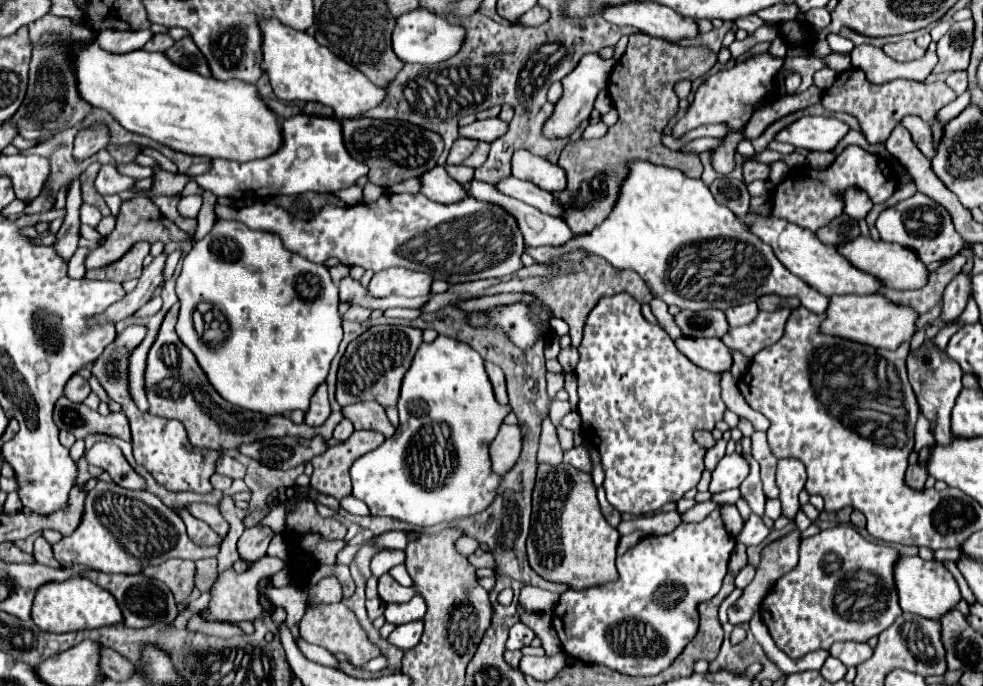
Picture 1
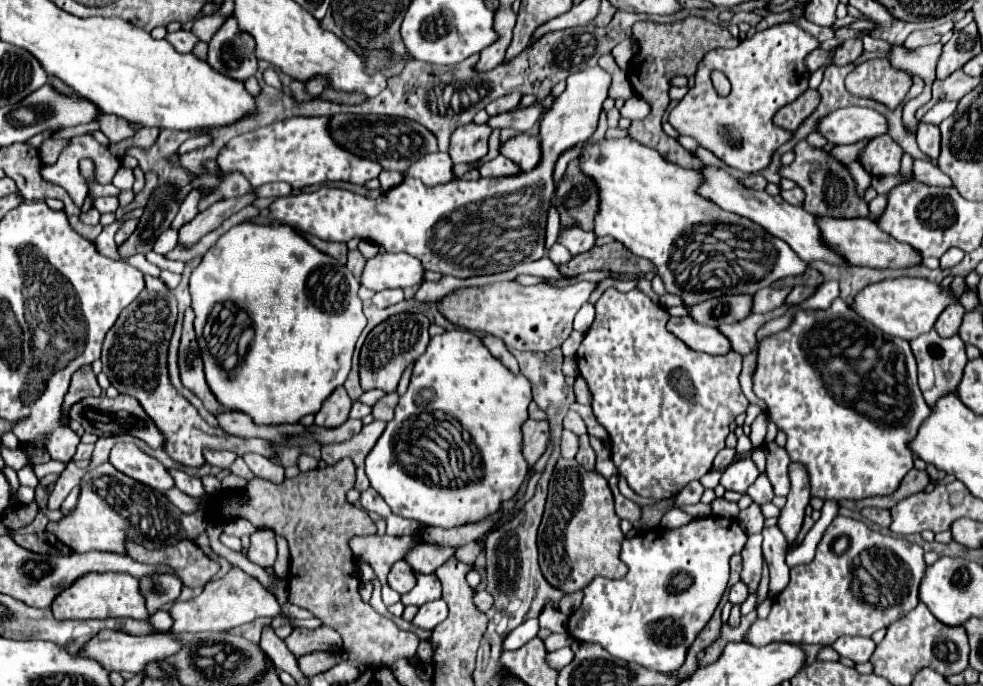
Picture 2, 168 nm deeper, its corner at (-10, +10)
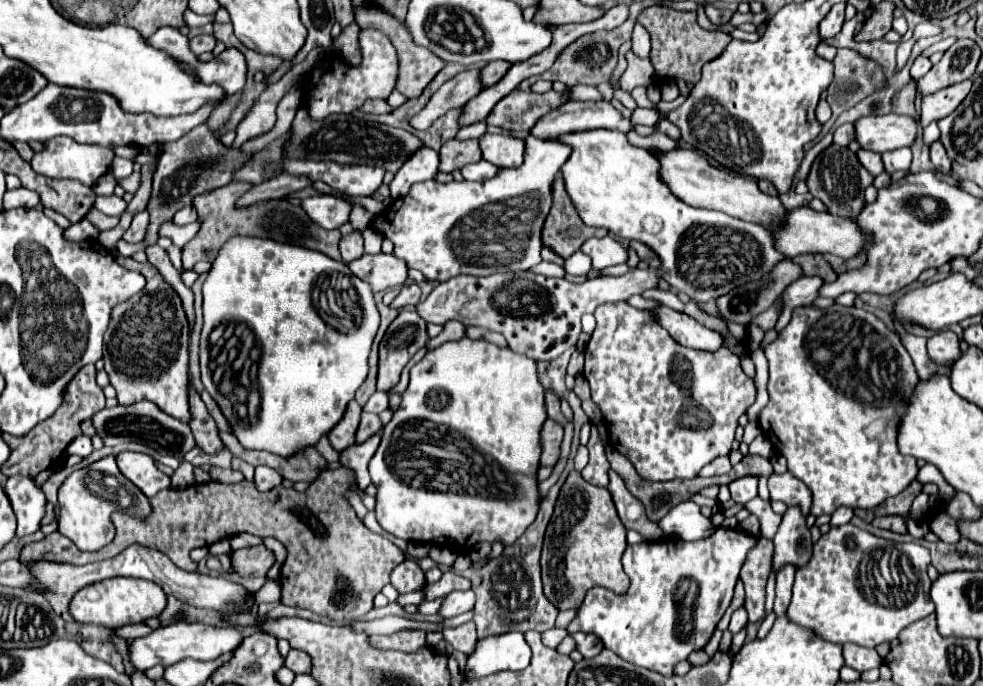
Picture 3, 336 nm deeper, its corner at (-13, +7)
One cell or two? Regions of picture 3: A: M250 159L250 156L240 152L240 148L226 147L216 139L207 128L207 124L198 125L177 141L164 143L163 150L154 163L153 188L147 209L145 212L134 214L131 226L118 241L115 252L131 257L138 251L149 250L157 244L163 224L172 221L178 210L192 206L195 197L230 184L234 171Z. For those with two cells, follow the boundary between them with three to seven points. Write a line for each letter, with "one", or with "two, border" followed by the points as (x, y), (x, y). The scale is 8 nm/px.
A: two, border (145, 211), (149, 217), (143, 237), (134, 242), (122, 239)

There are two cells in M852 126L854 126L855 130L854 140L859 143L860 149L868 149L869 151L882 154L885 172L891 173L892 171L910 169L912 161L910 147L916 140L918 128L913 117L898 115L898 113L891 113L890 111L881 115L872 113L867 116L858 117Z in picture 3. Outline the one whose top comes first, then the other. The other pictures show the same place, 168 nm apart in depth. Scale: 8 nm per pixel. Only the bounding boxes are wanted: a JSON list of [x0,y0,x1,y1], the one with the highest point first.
[[852,111,918,154],[882,147,912,172]]

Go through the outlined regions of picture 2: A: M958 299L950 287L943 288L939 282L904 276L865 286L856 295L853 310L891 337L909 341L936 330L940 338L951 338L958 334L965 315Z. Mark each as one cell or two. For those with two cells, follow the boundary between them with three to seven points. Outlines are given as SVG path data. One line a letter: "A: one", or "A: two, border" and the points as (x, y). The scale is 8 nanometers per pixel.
A: two, border (958, 303), (950, 304), (937, 317), (933, 329)

